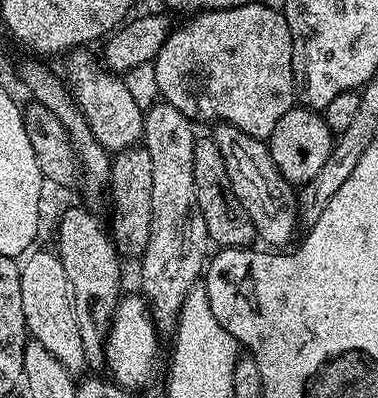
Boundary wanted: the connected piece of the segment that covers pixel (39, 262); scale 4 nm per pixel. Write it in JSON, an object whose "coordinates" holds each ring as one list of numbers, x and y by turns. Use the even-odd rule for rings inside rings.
{"coordinates":[[33,249,20,262,22,312,26,316,26,328,31,341,42,344,46,352,62,360,62,364,73,376,80,376,89,369,89,365,86,360,86,348,82,348,82,332,78,332,70,280,66,276,66,268,62,268,60,255,51,249,48,250]]}

